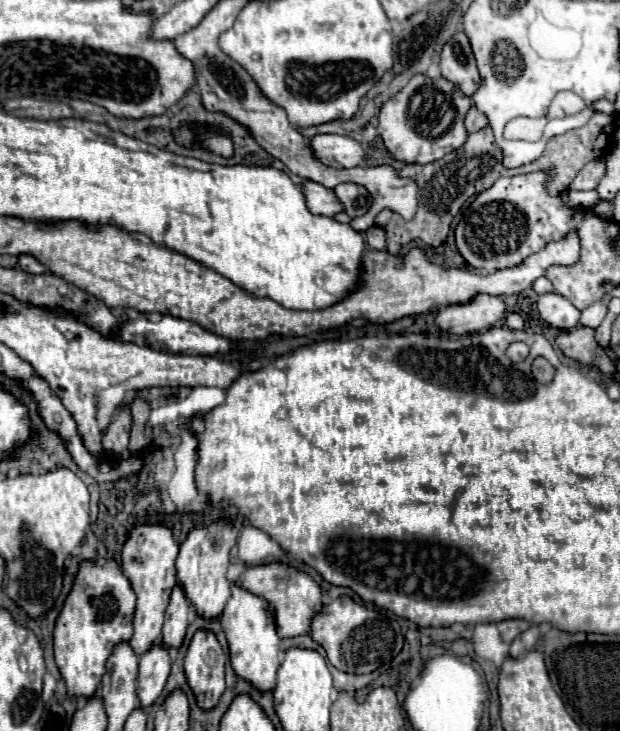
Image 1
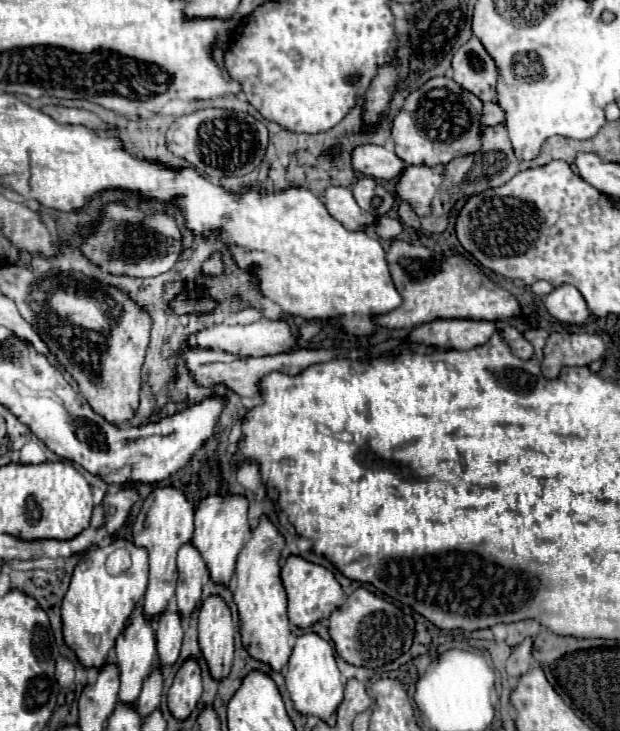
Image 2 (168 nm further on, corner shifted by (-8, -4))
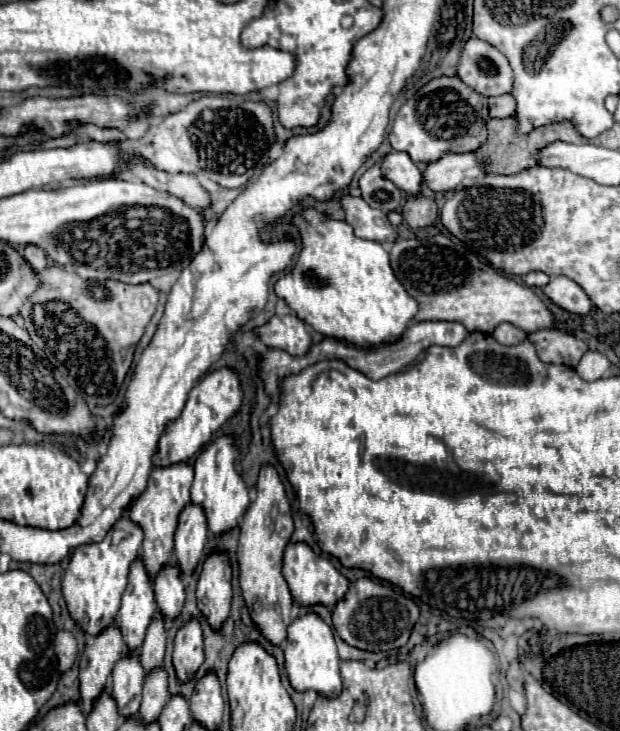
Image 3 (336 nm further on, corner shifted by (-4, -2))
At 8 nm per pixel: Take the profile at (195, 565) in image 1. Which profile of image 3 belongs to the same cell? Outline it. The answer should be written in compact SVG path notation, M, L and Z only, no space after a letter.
M222 436L218 440L214 440L204 452L200 452L196 458L196 464L194 464L192 502L204 510L208 530L214 536L222 536L222 534L234 530L250 506L248 488L246 488L244 480L240 478L240 474L234 470L236 454L238 454L238 450L234 448L232 438Z

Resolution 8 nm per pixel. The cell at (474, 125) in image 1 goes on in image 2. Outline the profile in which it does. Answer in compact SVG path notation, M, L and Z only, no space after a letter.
M486 102L482 112L482 126L496 126L504 122L504 110L498 106L498 102Z

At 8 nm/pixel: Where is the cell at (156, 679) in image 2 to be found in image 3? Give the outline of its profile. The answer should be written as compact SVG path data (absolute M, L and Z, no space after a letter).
M158 614L152 622L152 626L148 628L144 646L140 648L140 664L144 668L146 674L150 674L152 670L162 666L164 660L164 642L166 642L166 634L164 634L164 620Z

